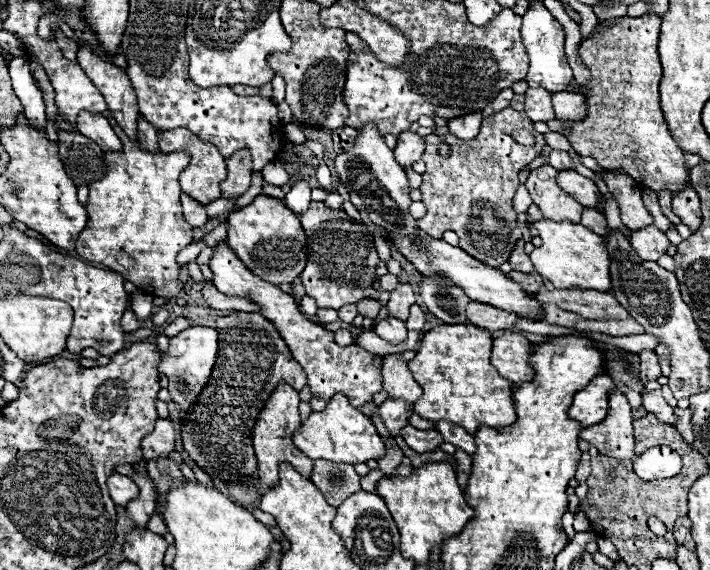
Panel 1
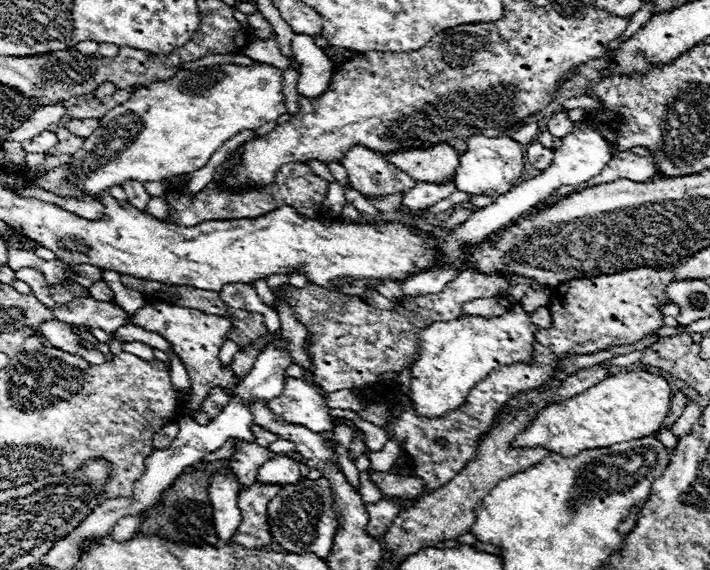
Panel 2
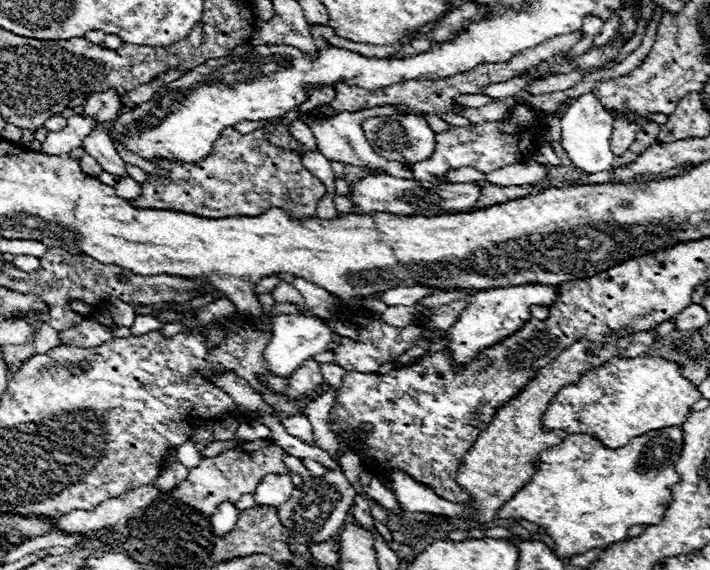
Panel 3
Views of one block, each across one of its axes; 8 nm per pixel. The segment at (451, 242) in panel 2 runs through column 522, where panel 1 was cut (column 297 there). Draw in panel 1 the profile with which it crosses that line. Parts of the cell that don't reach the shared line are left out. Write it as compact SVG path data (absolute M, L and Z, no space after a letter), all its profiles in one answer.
M300 180L300 182L296 182L294 186L292 186L292 190L286 194L286 198L284 198L284 202L286 202L286 206L292 210L292 212L304 212L304 210L308 210L308 204L310 204L310 186L308 186L308 182L304 182L304 180Z

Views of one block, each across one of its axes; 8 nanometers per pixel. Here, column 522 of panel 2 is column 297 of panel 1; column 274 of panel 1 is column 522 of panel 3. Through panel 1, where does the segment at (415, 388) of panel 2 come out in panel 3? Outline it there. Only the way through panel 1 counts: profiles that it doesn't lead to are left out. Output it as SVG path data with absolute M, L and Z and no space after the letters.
M526 284L526 286L506 286L506 288L494 288L494 290L478 290L468 298L466 310L460 314L458 322L446 332L448 344L446 350L452 356L454 364L468 364L476 360L480 350L490 348L498 344L502 338L508 338L508 334L518 332L526 320L532 318L530 306L550 306L550 302L556 300L556 288L554 286L542 286L542 284Z

